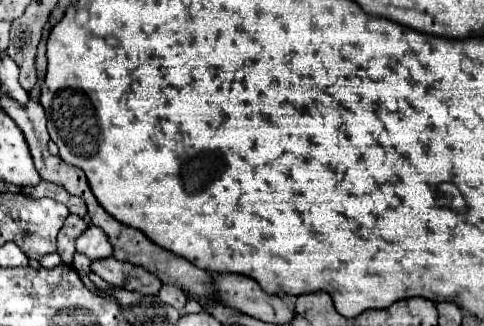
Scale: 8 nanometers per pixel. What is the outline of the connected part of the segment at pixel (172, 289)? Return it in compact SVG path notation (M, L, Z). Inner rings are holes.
M164 284L162 288L160 288L160 292L158 292L158 298L162 300L162 302L166 302L166 304L170 304L170 306L174 306L176 310L182 310L184 308L184 304L186 304L186 294L182 294L182 290L180 288L176 288L176 286L168 286L168 284Z

